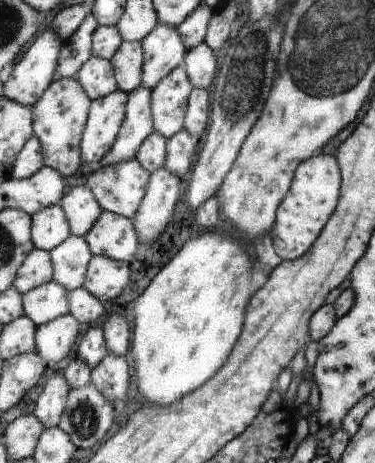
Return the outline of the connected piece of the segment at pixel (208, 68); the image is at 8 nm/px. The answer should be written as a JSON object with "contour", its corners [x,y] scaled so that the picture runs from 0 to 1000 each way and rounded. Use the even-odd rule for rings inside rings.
{"contour":[[[531,95],[493,117],[485,134],[512,186],[525,192],[560,190],[576,160],[576,123],[568,108],[549,95]]]}

